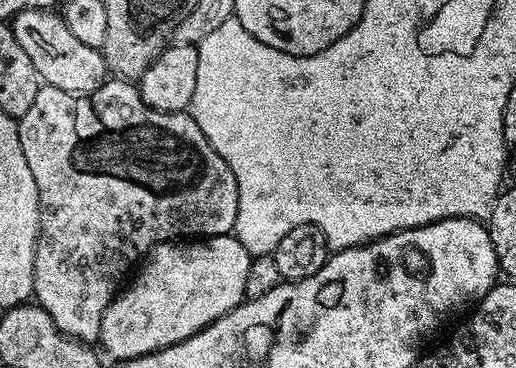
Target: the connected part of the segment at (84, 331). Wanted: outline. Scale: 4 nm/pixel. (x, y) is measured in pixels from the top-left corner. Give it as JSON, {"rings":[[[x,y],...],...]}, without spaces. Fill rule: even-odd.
{"rings":[[[105,80],[103,85],[87,95],[67,93],[53,85],[41,84],[30,111],[26,111],[26,115],[18,118],[18,124],[22,151],[26,155],[26,163],[30,163],[30,175],[34,175],[40,200],[40,234],[36,240],[34,255],[34,301],[48,312],[53,323],[66,335],[77,337],[85,343],[95,342],[100,335],[102,315],[121,288],[120,280],[124,276],[127,278],[128,268],[132,264],[135,266],[156,245],[177,239],[227,237],[236,228],[238,183],[234,179],[234,171],[226,167],[226,159],[222,159],[222,155],[218,155],[218,151],[210,147],[206,135],[202,135],[198,123],[191,115],[184,111],[167,113],[150,107],[144,102],[139,88],[131,80]]]}

